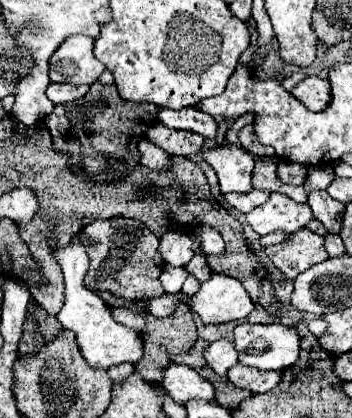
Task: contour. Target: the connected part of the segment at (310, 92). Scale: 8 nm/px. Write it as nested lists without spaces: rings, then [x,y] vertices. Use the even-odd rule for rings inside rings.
[[[309,76],[299,82],[291,92],[299,102],[303,102],[311,112],[323,112],[331,100],[331,84],[323,78]]]

